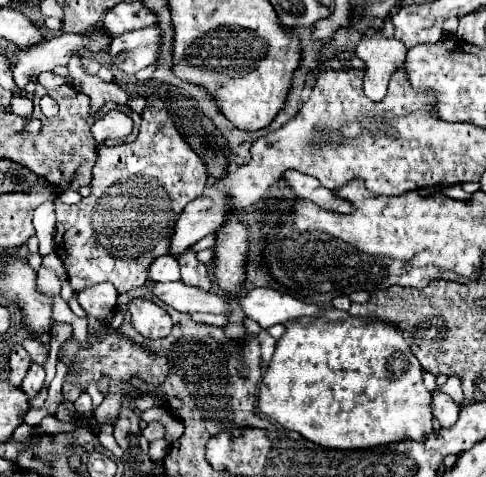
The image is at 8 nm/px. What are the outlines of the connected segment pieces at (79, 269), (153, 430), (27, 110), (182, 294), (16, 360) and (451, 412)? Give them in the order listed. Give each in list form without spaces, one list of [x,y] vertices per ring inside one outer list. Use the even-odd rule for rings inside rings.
[[[151,96],[141,114],[139,136],[135,142],[119,146],[99,146],[97,162],[93,166],[93,180],[89,184],[91,194],[81,198],[81,202],[67,206],[55,198],[55,252],[61,258],[69,284],[75,292],[91,288],[101,282],[111,282],[117,292],[127,292],[131,288],[143,286],[149,278],[149,266],[157,256],[167,256],[171,246],[171,236],[175,222],[179,220],[183,208],[203,194],[207,184],[207,168],[203,160],[181,140],[175,124],[171,122],[165,104]]]
[[[153,422],[153,424],[147,424],[147,428],[145,428],[141,434],[147,438],[147,442],[153,442],[153,440],[157,440],[157,438],[163,438],[165,428],[163,428],[159,422]]]
[[[13,96],[9,108],[13,113],[28,119],[33,113],[33,102],[27,97]]]
[[[165,282],[155,286],[155,296],[159,296],[167,306],[179,312],[211,312],[211,314],[227,314],[229,302],[225,296],[215,292],[203,292],[197,286],[187,286],[185,282]]]
[[[15,344],[13,350],[11,350],[11,358],[9,358],[9,364],[11,364],[11,372],[9,372],[9,382],[13,386],[19,386],[27,374],[27,368],[31,364],[31,358],[29,358],[29,352],[21,346],[21,344]]]
[[[439,388],[433,392],[431,408],[433,408],[433,416],[439,420],[441,428],[451,428],[459,418],[459,406],[451,400],[451,396],[447,396]]]

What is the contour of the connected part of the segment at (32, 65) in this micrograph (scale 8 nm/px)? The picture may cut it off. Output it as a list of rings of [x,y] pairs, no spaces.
[[[97,30],[93,36],[85,34],[59,34],[51,36],[27,50],[17,48],[13,52],[13,80],[19,88],[25,88],[37,74],[45,70],[55,70],[57,66],[67,66],[69,56],[75,50],[87,48],[91,52],[101,52],[111,44],[111,36]]]

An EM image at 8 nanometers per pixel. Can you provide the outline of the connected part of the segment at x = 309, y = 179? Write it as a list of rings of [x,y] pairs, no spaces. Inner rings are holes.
[[[289,170],[283,176],[299,198],[307,198],[307,200],[315,202],[317,206],[333,210],[333,212],[343,212],[345,214],[345,212],[353,210],[351,202],[337,196],[337,192],[321,186],[313,176],[307,176],[307,174],[301,174],[301,172],[295,172],[295,170]]]

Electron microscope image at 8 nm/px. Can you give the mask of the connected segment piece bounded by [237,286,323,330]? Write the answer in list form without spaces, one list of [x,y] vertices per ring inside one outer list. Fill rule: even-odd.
[[[253,288],[247,294],[237,298],[245,318],[255,320],[263,330],[273,324],[285,324],[303,316],[323,314],[323,306],[305,304],[281,290],[275,288]]]

